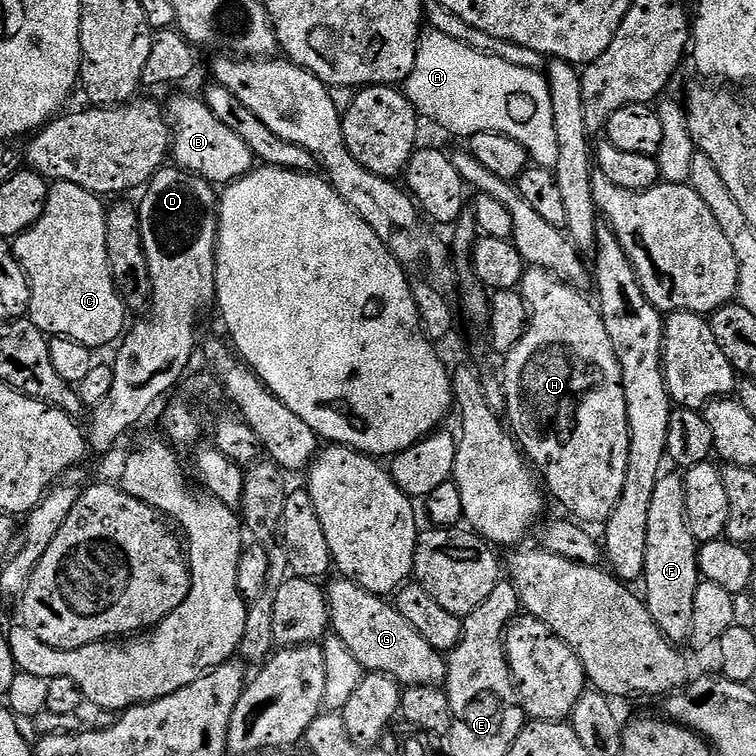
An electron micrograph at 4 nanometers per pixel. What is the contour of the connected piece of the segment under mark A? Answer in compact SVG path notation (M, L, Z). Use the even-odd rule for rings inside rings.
M428 30L428 31L425 31L425 32L424 32L424 33L423 33L423 36L422 36L422 39L421 39L421 41L420 41L420 43L419 43L419 44L417 44L417 46L416 46L416 61L415 61L415 62L414 62L414 70L413 70L413 71L412 71L412 73L411 73L411 74L409 74L409 75L408 75L408 78L407 78L407 81L406 81L406 95L407 95L407 97L408 97L408 101L409 101L409 102L410 102L410 103L411 103L411 104L412 104L412 106L413 106L413 108L415 108L415 109L416 109L416 111L417 111L417 113L419 113L419 115L420 115L420 116L421 116L421 117L424 117L424 116L429 116L429 118L430 118L430 119L432 119L432 120L433 120L433 122L434 122L434 123L436 123L436 124L441 124L441 126L442 126L442 127L444 127L444 128L445 128L445 130L446 130L446 131L448 131L448 132L457 132L457 134L458 134L458 135L460 135L460 136L461 136L461 138L467 138L467 137L469 137L469 136L473 136L473 134L474 134L474 133L475 133L475 132L501 132L501 133L502 133L502 134L506 134L506 135L507 135L507 136L509 136L509 137L510 137L510 138L514 138L514 142L518 142L518 143L519 143L519 144L521 144L521 146L522 146L522 147L523 147L523 148L525 148L525 149L526 149L526 150L527 150L527 151L528 151L528 155L529 155L529 157L530 157L530 160L531 160L531 163L532 163L532 164L533 164L533 165L535 165L535 167L538 167L538 168L550 168L550 169L555 169L555 166L556 166L556 163L557 163L557 162L558 162L558 146L557 146L557 145L556 145L556 139L555 139L555 138L554 138L554 112L553 112L553 110L552 110L552 107L551 107L551 106L550 106L550 94L549 94L549 93L548 93L548 81L547 81L547 79L545 79L545 77L544 77L544 76L543 76L543 75L541 75L541 73L540 73L540 72L539 72L539 71L536 71L536 70L533 70L533 69L530 69L530 68L523 68L523 67L522 67L522 66L520 66L520 65L512 65L512 64L511 64L511 63L510 63L510 62L508 62L508 61L506 61L506 60L500 60L500 61L499 61L499 62L496 62L496 63L494 63L494 60L493 60L493 57L492 57L492 56L490 56L490 55L485 55L485 54L484 54L484 53L483 53L483 52L480 52L480 51L479 51L479 50L478 50L478 49L474 49L474 48L472 48L472 47L471 47L471 46L469 46L469 45L468 45L468 44L463 44L463 43L462 43L462 41L458 41L458 40L455 40L455 39L454 39L454 38L452 38L452 37L447 37L447 36L446 36L446 34L444 34L444 33L440 33L440 32L436 32L436 31L433 31L433 30ZM467 100L473 100L473 102L474 102L474 103L476 103L476 112L477 112L477 114L478 114L478 115L480 115L480 116L484 116L484 115L486 115L486 114L487 114L487 112L493 112L493 116L484 116L484 117L480 117L480 116L476 116L476 117L474 117L474 118L473 118L473 120L472 120L472 121L468 121L468 120L467 120L467 118L466 118L466 117L464 117L464 103L466 103L466 102L467 102Z

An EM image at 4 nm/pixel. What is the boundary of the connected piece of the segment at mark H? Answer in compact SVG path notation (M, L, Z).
M529 267L520 279L518 291L528 303L528 328L518 346L514 346L502 360L507 423L521 453L534 468L536 463L535 471L544 475L553 498L569 512L567 515L588 526L599 525L608 519L618 502L618 489L626 482L628 469L624 383L620 380L620 363L614 354L610 334L606 334L597 305L593 301L591 304L581 289L571 288L546 270Z

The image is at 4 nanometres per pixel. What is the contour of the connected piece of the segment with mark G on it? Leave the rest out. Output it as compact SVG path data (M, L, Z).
M336 578L332 585L327 586L326 595L331 631L346 642L350 654L358 658L361 669L380 672L401 686L443 685L444 675L448 672L445 657L434 650L434 646L430 646L430 642L426 642L426 638L422 638L422 634L418 634L385 597L376 596L353 580L343 578Z

